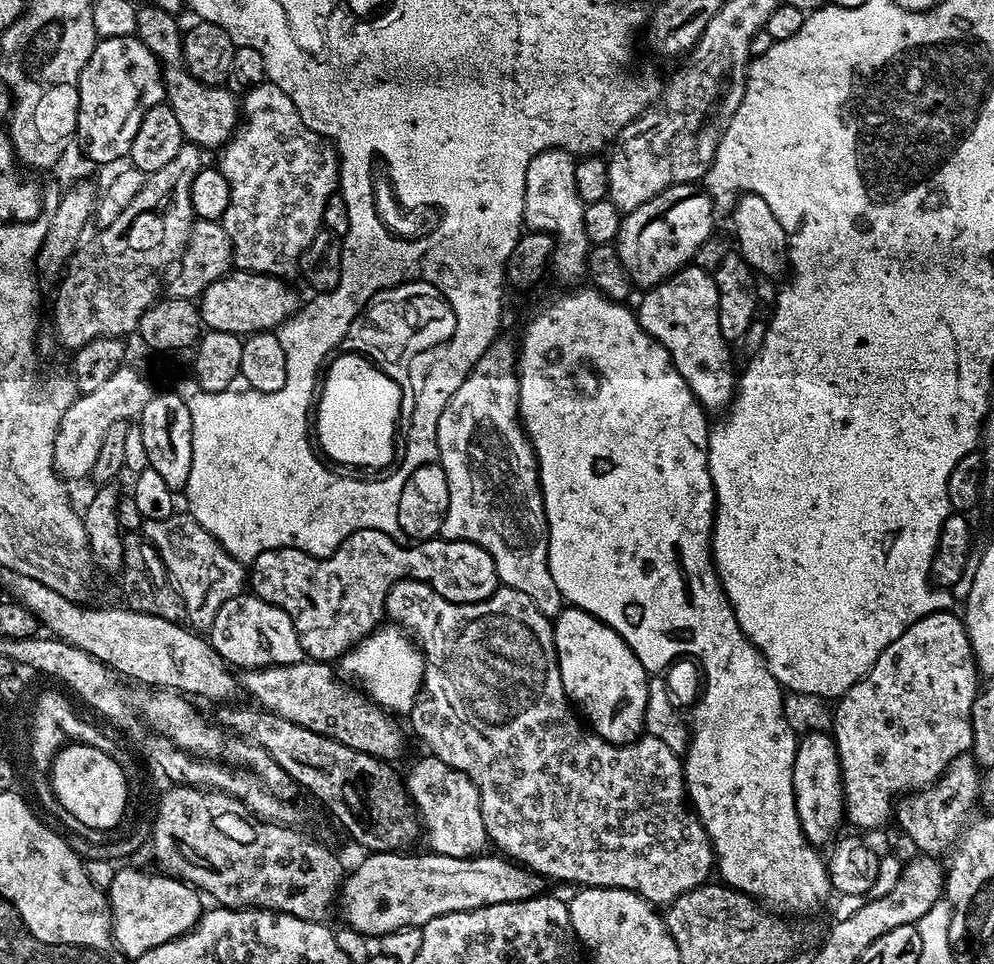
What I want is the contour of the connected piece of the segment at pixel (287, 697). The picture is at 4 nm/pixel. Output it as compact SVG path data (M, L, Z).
M307 658L296 664L248 670L242 676L243 691L245 688L263 711L298 722L298 726L313 728L318 734L334 738L359 752L396 762L404 752L404 732L396 721L399 719L378 707L363 691L347 688L343 682L331 663Z

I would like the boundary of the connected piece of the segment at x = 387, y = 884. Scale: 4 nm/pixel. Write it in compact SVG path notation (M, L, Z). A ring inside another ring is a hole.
M404 850L373 852L365 855L365 860L353 872L351 869L345 875L338 893L338 908L340 904L340 912L344 915L343 923L347 927L360 932L365 938L379 938L394 930L423 928L426 922L430 922L430 918L438 918L442 914L454 914L495 904L529 900L545 891L545 877L500 854L450 858L431 850L424 850L421 856L408 855L412 854Z

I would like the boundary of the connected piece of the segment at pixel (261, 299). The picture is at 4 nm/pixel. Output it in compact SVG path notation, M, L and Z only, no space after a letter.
M243 270L229 271L228 275L218 278L198 298L200 319L205 329L214 332L235 332L251 334L279 329L284 321L295 314L298 301L296 292L287 279L267 276L261 272Z

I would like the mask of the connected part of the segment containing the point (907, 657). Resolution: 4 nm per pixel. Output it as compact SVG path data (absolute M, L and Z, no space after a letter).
M952 610L935 612L911 624L898 638L894 638L894 642L890 642L890 646L886 646L886 650L882 650L882 654L878 654L870 671L835 701L836 712L834 711L834 717L831 719L830 735L836 742L836 756L840 760L840 780L844 784L846 820L856 828L880 828L887 820L891 821L894 816L894 805L901 797L918 792L922 788L928 788L939 776L944 775L950 762L954 762L954 758L958 758L963 752L971 749L971 708L974 706L978 693L978 686L976 686L978 669L963 619L957 613L955 616L954 613L955 611Z

